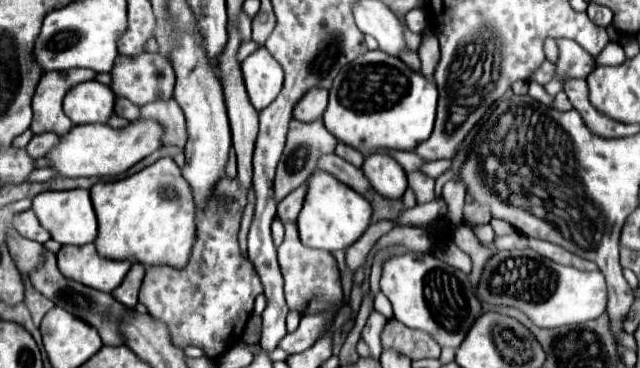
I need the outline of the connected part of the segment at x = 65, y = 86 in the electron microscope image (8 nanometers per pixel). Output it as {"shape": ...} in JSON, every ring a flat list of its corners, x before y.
{"shape":[[72,69,72,71,46,71,36,87,32,109,32,133,58,133,64,135,72,129,72,121,62,111,62,99,66,91,82,81,90,81,96,77,92,69]]}

